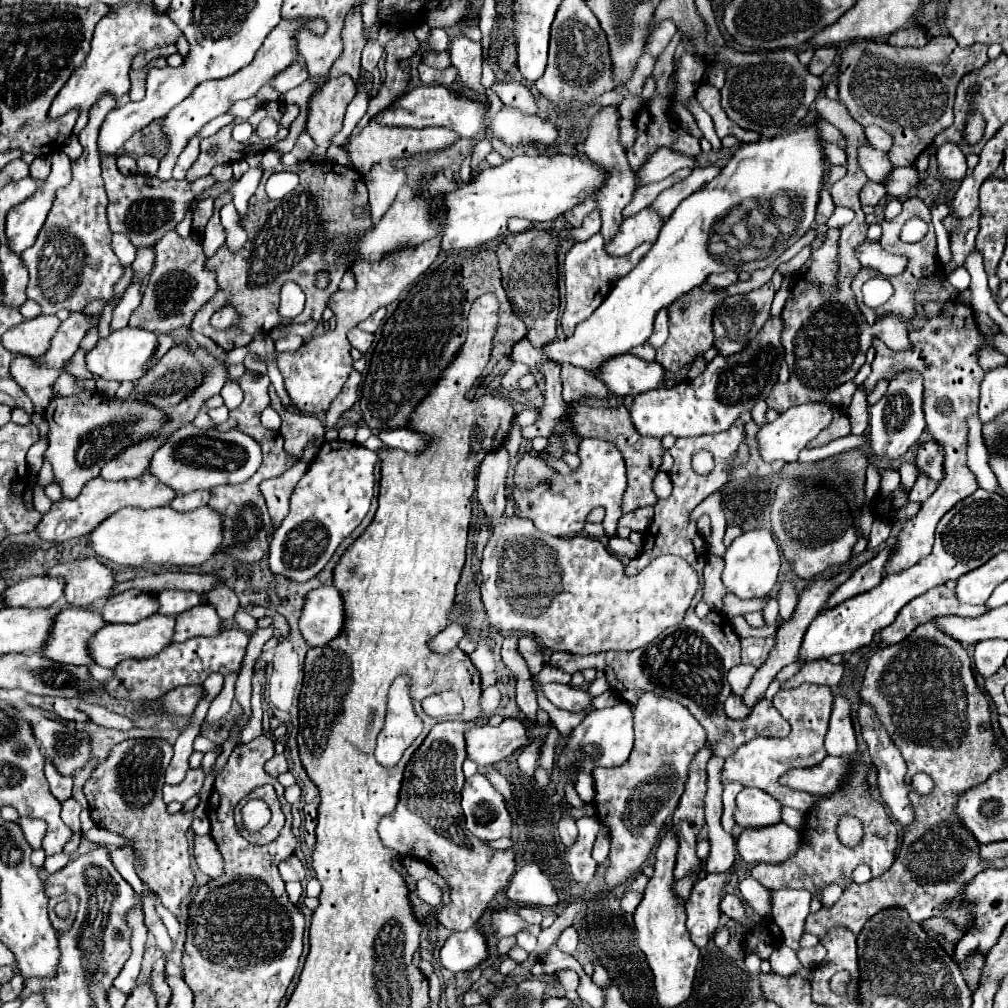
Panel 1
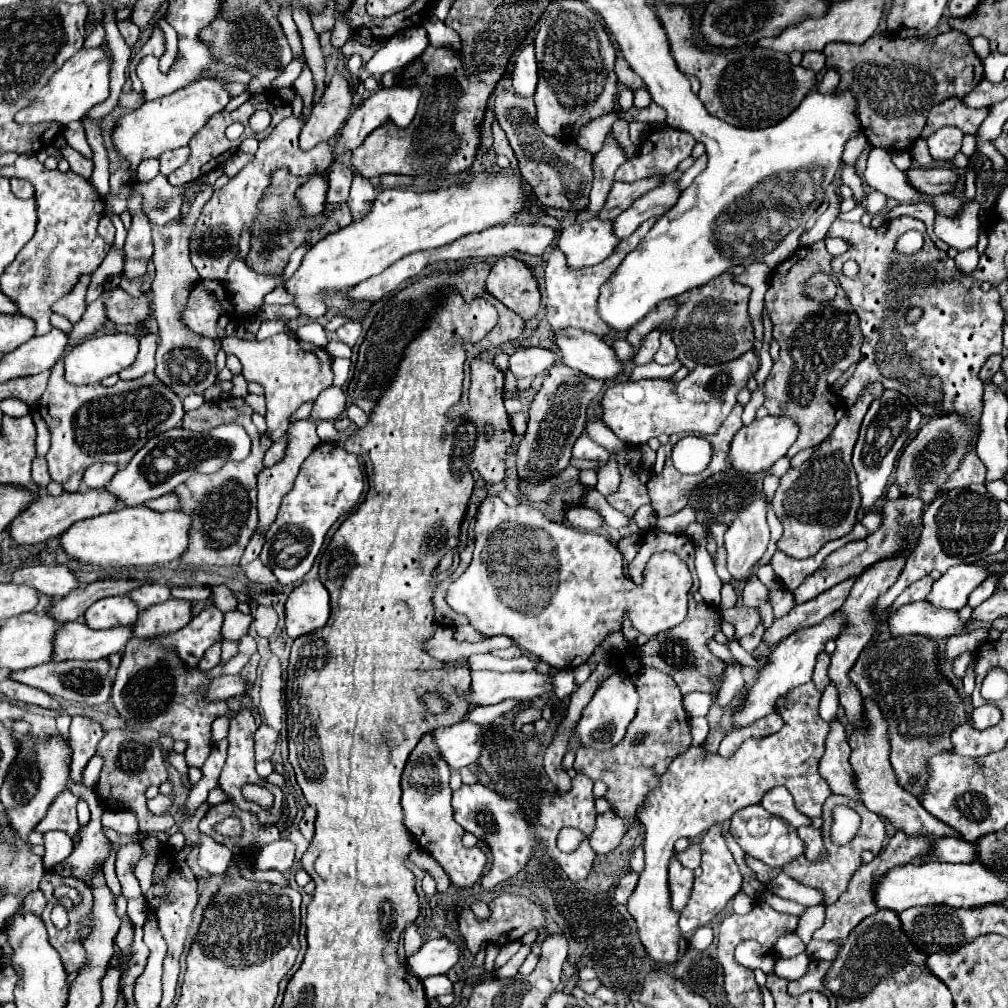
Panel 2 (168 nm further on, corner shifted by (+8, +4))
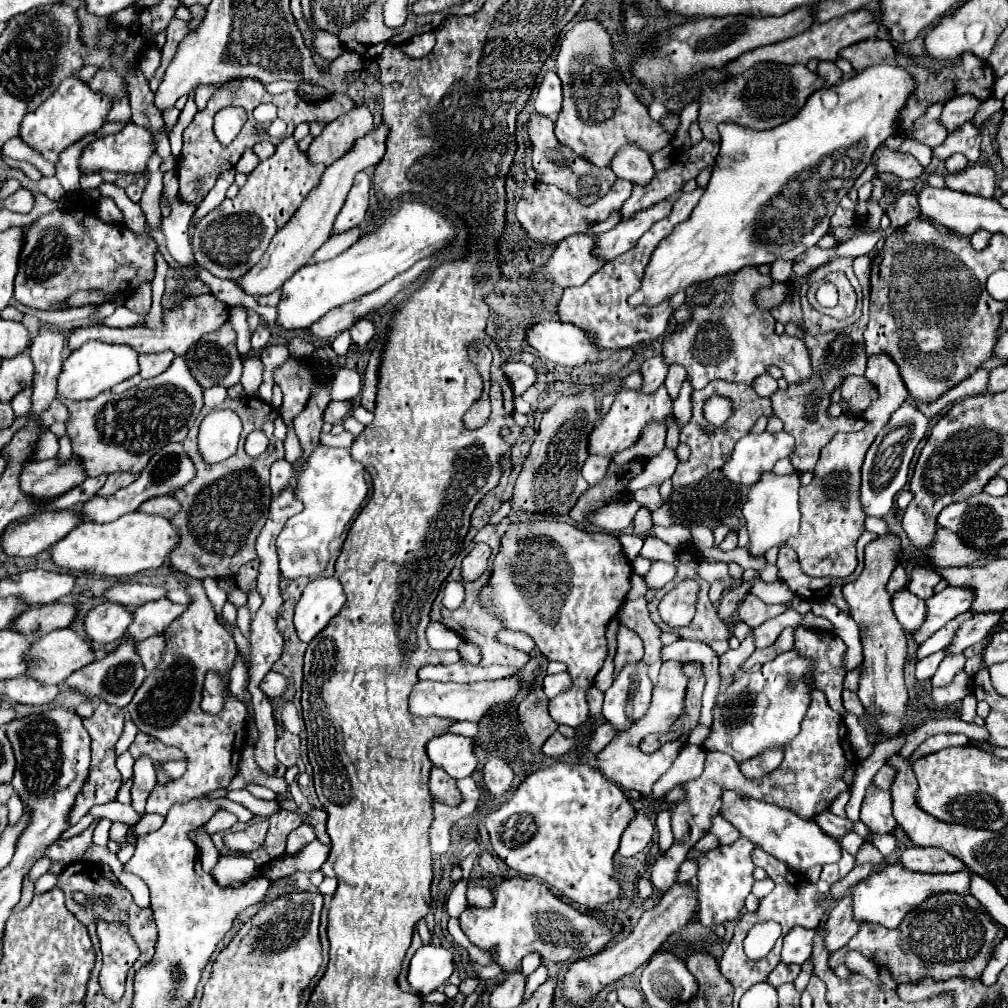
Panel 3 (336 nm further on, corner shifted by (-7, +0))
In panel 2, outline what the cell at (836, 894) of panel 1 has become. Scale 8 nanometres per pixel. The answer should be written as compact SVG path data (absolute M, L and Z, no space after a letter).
M823 903L807 908L807 911L800 917L795 933L805 946L812 940L813 933L823 925L824 919L825 905Z

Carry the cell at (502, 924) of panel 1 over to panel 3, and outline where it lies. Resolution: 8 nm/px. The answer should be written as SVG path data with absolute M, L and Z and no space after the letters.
M468 887L468 905L470 907L484 907L490 909L494 905L494 895L484 887Z

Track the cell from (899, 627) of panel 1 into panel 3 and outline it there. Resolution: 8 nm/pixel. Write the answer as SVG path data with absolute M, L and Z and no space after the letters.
M914 569L910 575L910 583L908 583L908 591L914 593L920 599L928 599L934 595L934 587L938 585L940 575L936 571L928 571L928 569Z

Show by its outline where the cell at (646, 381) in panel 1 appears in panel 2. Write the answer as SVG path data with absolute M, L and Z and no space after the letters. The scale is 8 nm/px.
M563 329L553 333L553 343L561 351L563 363L595 379L613 379L621 373L623 363L617 361L613 349L597 335L581 329Z

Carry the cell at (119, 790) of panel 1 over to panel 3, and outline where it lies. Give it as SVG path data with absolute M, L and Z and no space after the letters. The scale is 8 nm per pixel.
M138 733L134 743L130 745L130 753L134 759L140 759L142 755L148 755L154 763L154 769L156 769L156 779L158 779L158 785L166 785L170 779L170 775L162 769L162 763L164 761L174 761L174 759L184 759L184 753L176 747L166 747L162 741L154 739L154 737L148 737L144 733Z

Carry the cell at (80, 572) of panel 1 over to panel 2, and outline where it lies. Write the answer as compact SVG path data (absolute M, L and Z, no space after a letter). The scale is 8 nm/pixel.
M35 565L17 569L11 577L11 583L33 587L37 593L49 597L65 597L73 587L79 587L75 575L67 569L67 565Z

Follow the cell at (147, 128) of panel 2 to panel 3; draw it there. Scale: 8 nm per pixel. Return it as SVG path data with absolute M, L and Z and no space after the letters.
M128 123L120 133L106 135L102 139L96 139L90 143L80 157L80 171L86 173L96 173L98 169L108 169L108 171L118 171L118 173L134 173L134 175L146 175L148 173L148 159L152 157L156 145L154 145L154 135L148 127Z

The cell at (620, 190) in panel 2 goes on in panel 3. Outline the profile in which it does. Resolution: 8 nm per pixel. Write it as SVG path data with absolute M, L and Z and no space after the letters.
M618 179L606 197L602 197L594 205L582 205L580 201L576 201L574 197L570 197L568 193L564 193L562 189L558 189L554 185L532 183L532 185L524 187L524 193L516 207L516 215L518 215L518 221L522 223L522 227L528 231L528 235L538 245L550 245L550 243L562 241L564 237L570 237L574 233L586 233L588 225L606 221L614 211L620 211L620 205L624 205L624 201L628 199L628 193L632 193L632 183Z

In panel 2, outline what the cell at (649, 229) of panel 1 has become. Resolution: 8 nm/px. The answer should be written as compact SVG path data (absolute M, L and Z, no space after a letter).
M574 218L561 219L563 227L559 235L557 249L563 251L567 259L567 267L581 269L589 265L597 265L613 253L617 247L617 237L613 237L611 221L591 219L583 225L577 225Z

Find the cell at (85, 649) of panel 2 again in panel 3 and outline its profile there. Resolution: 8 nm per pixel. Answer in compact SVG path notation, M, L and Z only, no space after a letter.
M58 629L58 631L48 633L46 637L38 639L38 643L30 649L28 655L30 655L28 673L46 685L60 685L70 673L96 661L96 649L92 647L92 641L84 639L74 629Z

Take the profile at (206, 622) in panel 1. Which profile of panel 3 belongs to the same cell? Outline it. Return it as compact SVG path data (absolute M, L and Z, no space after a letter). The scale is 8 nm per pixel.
M170 599L144 603L134 611L134 621L128 627L128 633L134 641L142 641L152 635L162 635L168 629L168 625L176 617L180 617L180 613L184 613L184 609L186 605L176 605Z

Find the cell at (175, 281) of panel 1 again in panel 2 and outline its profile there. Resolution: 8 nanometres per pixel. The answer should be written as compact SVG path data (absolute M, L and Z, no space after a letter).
M119 287L109 289L105 293L105 315L115 325L137 325L137 321L149 317L149 309L151 305L145 293L137 299L133 299Z

